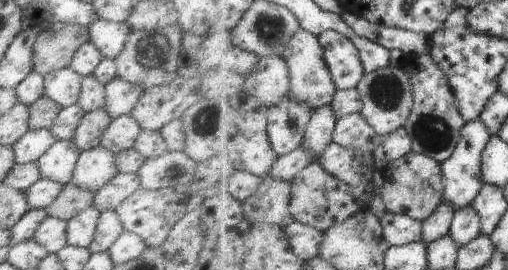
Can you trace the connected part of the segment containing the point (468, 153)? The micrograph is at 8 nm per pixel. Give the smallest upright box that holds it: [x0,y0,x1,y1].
[443,118,492,211]

